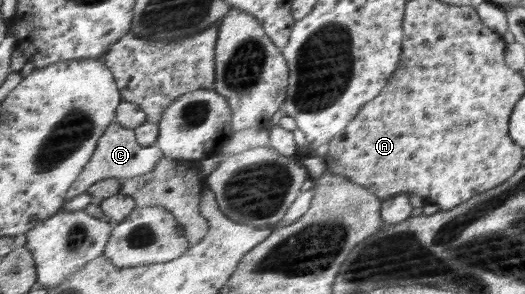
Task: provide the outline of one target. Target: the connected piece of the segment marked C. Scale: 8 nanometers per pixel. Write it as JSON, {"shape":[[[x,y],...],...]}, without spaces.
{"shape":[[[113,122],[106,128],[106,132],[100,137],[99,146],[92,153],[82,172],[76,177],[75,182],[66,192],[68,203],[91,190],[97,183],[106,179],[127,179],[134,176],[146,174],[155,170],[156,164],[164,158],[163,149],[155,142],[150,146],[144,146],[135,139],[133,128],[124,128],[123,125]]]}

